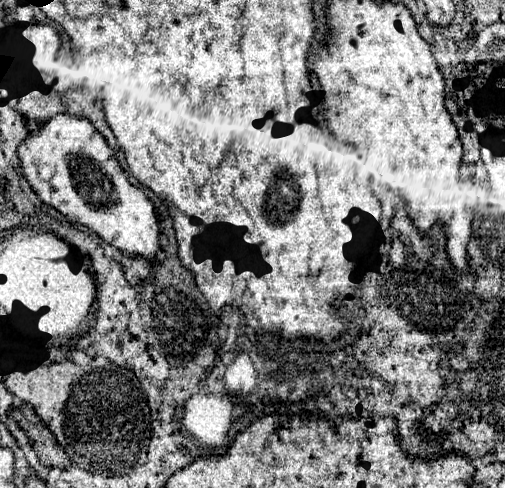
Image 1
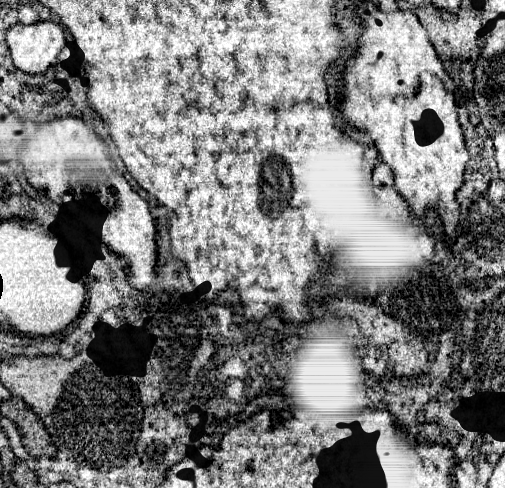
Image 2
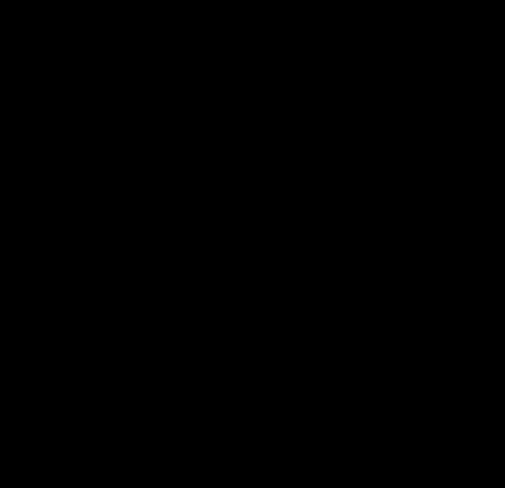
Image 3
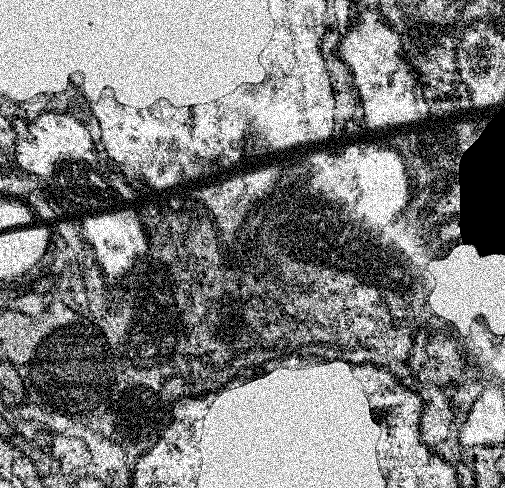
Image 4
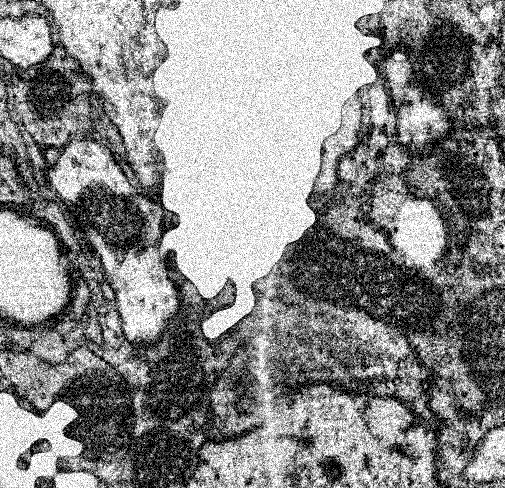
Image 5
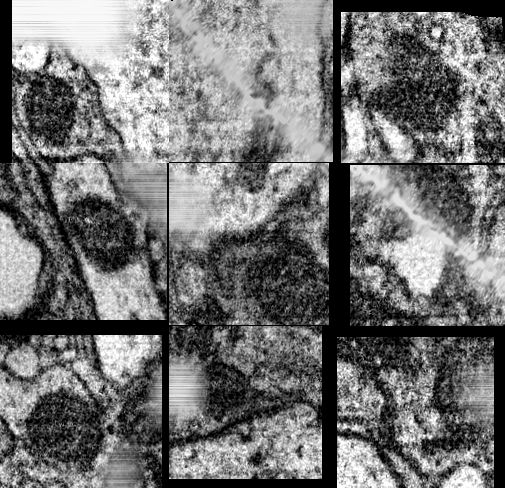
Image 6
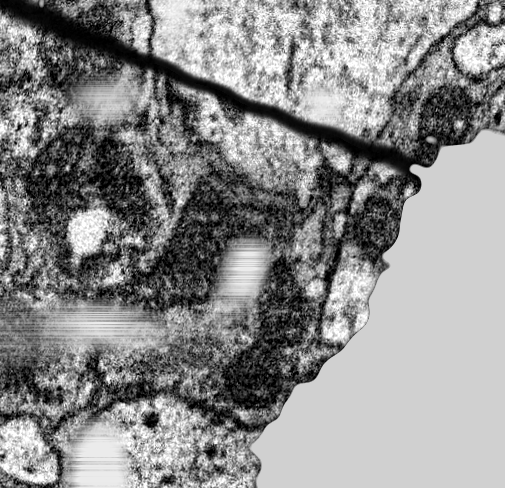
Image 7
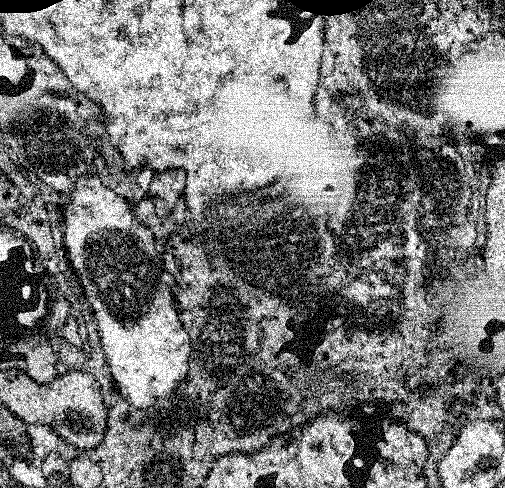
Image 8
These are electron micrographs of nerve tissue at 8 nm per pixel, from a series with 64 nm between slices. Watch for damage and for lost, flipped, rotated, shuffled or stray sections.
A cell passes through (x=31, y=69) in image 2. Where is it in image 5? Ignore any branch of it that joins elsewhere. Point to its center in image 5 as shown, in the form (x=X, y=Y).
(x=26, y=43)

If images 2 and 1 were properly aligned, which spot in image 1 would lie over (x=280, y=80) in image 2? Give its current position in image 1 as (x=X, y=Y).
(x=272, y=77)

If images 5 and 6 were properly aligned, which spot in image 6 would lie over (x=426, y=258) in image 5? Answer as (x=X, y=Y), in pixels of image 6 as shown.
(x=424, y=292)

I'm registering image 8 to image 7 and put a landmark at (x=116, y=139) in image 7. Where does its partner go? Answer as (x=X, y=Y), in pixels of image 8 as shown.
(x=381, y=162)

